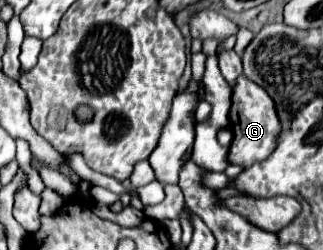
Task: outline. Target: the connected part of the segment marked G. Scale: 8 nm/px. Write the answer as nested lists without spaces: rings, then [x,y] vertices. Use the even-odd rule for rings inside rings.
[[[246,77],[236,79],[234,89],[232,89],[232,109],[230,109],[230,125],[234,131],[234,139],[230,145],[230,163],[250,167],[252,163],[264,161],[274,149],[276,149],[276,139],[280,133],[280,121],[276,117],[276,107],[274,101],[268,97],[268,93],[252,83]]]

